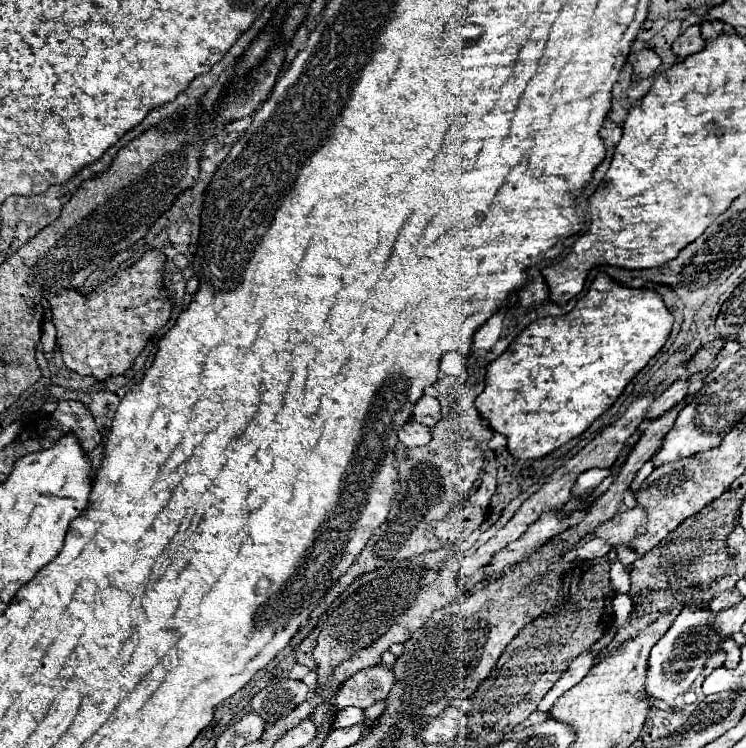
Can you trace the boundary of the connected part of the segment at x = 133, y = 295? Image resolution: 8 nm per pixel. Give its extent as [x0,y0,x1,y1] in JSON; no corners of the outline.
[46,250,172,381]

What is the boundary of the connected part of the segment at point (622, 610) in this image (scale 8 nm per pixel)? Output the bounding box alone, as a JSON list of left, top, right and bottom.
[614,592,634,628]

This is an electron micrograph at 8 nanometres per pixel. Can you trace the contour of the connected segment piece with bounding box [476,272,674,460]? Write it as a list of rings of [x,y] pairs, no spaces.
[[[600,272],[600,274],[594,278],[594,282],[590,284],[586,296],[576,302],[576,306],[574,306],[572,312],[568,312],[568,314],[564,314],[564,316],[558,316],[558,318],[548,316],[548,318],[542,318],[542,320],[536,320],[536,322],[528,324],[528,326],[518,334],[518,338],[508,346],[508,350],[506,350],[500,358],[496,358],[496,360],[492,360],[492,362],[488,364],[488,368],[486,368],[486,388],[484,388],[484,392],[476,398],[476,408],[478,408],[478,412],[488,420],[488,424],[490,424],[490,428],[492,428],[494,432],[498,432],[498,434],[502,434],[502,436],[508,438],[508,446],[506,446],[506,448],[508,448],[508,452],[510,452],[514,458],[518,458],[518,460],[540,460],[540,458],[548,456],[550,452],[554,452],[556,448],[560,448],[562,444],[566,444],[568,440],[580,436],[600,414],[604,414],[604,412],[616,402],[616,398],[624,392],[624,388],[628,386],[628,382],[630,382],[630,380],[650,362],[650,358],[656,356],[656,354],[660,352],[660,348],[666,344],[666,340],[668,340],[668,336],[670,336],[670,330],[672,330],[672,324],[674,324],[674,316],[672,316],[672,314],[668,312],[668,308],[664,306],[660,294],[656,294],[656,292],[650,290],[650,288],[640,288],[640,290],[626,288],[626,286],[616,284],[614,280],[610,280],[608,274]]]

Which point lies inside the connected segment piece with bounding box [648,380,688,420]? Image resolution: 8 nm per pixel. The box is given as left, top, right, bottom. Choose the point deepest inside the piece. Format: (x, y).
(678, 391)

